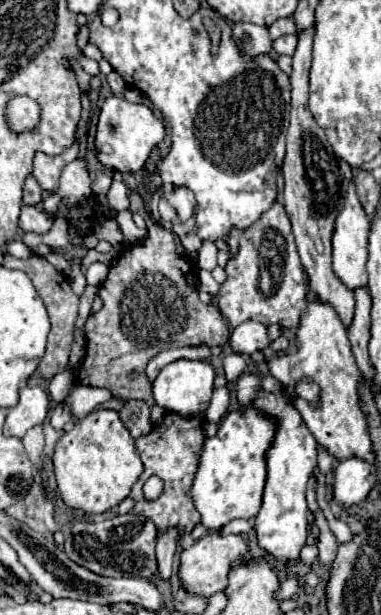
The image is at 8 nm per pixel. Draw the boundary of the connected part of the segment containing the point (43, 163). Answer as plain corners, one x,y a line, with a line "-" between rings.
73,143
65,153
49,157
45,153
35,153
33,159
33,177
39,181
41,189
45,189
49,193
47,199
43,199
43,207
49,215
55,215
57,205
59,205
59,195
57,195
57,183
59,183
59,175
63,171
63,167
71,161
75,161
79,153
79,145

